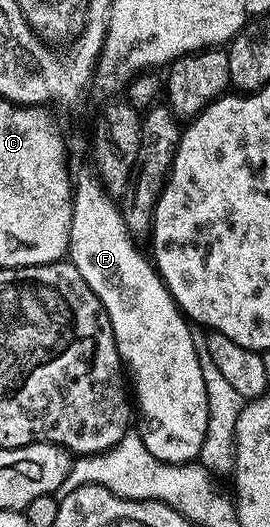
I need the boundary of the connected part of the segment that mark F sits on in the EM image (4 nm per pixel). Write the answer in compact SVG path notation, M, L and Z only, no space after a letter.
M98 183L74 186L69 260L77 267L77 271L81 271L81 279L89 283L89 287L95 292L97 299L101 299L109 315L119 357L123 360L130 384L133 386L133 397L137 402L138 412L139 409L143 412L141 436L145 447L157 459L174 465L185 465L198 458L208 426L208 400L199 362L201 353L199 349L195 350L195 337L191 334L192 326L188 318L183 316L179 306L171 298L171 292L160 277L159 270L148 258L146 261L139 254L135 244L136 238L123 222L120 206L104 186Z

